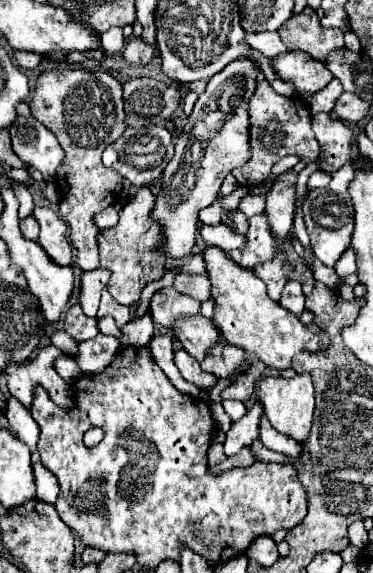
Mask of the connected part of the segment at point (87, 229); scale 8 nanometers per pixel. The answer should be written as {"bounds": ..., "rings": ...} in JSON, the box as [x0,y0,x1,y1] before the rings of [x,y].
{"bounds":[30,71,126,271],"rings":[[[44,71],[36,81],[36,93],[30,101],[32,117],[48,127],[66,151],[66,159],[56,173],[62,193],[60,215],[70,227],[70,241],[76,249],[76,263],[82,271],[98,269],[98,227],[92,217],[120,197],[122,175],[102,165],[102,151],[114,143],[126,129],[122,109],[122,85],[106,71]]]}

